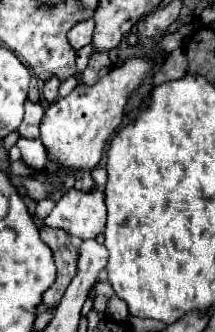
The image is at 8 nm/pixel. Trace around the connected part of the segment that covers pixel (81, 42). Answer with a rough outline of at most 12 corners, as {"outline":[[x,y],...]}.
{"outline":[[93,20],[67,32],[73,50],[87,46],[93,36]]}

